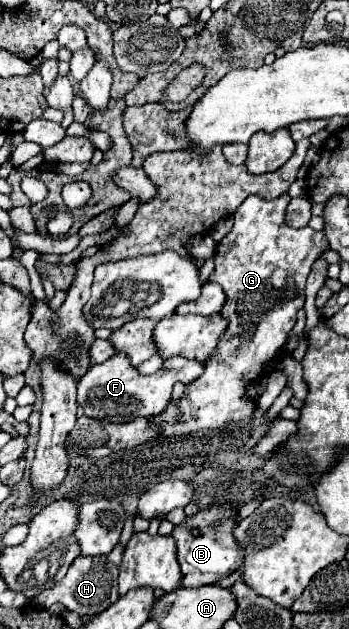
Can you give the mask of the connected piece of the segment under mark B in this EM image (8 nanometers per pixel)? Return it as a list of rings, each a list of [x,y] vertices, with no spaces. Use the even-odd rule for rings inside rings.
[[[233,503],[223,505],[211,505],[205,511],[195,513],[193,517],[187,517],[187,523],[181,523],[175,527],[173,537],[177,541],[177,559],[183,573],[183,587],[197,587],[197,585],[211,585],[219,583],[223,577],[231,575],[241,567],[243,561],[243,549],[237,545],[233,537],[233,529],[237,527],[237,507]]]

